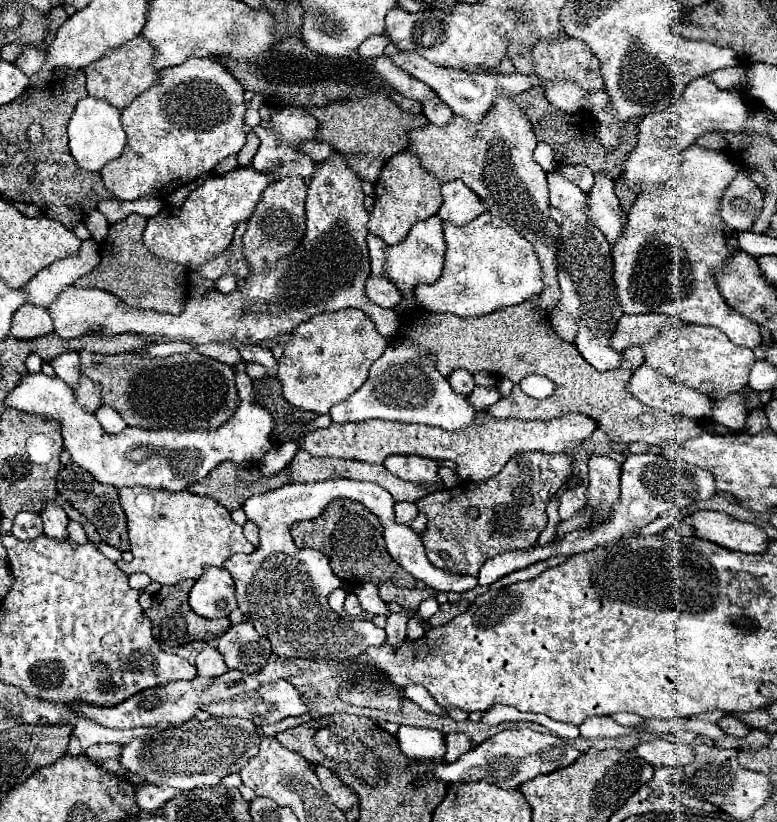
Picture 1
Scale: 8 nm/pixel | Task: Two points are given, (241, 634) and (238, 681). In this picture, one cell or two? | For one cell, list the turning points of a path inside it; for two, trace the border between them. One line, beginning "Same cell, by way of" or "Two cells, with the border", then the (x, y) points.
Two cells, with the border (229, 670), (236, 669), (247, 673), (258, 673), (270, 659)

